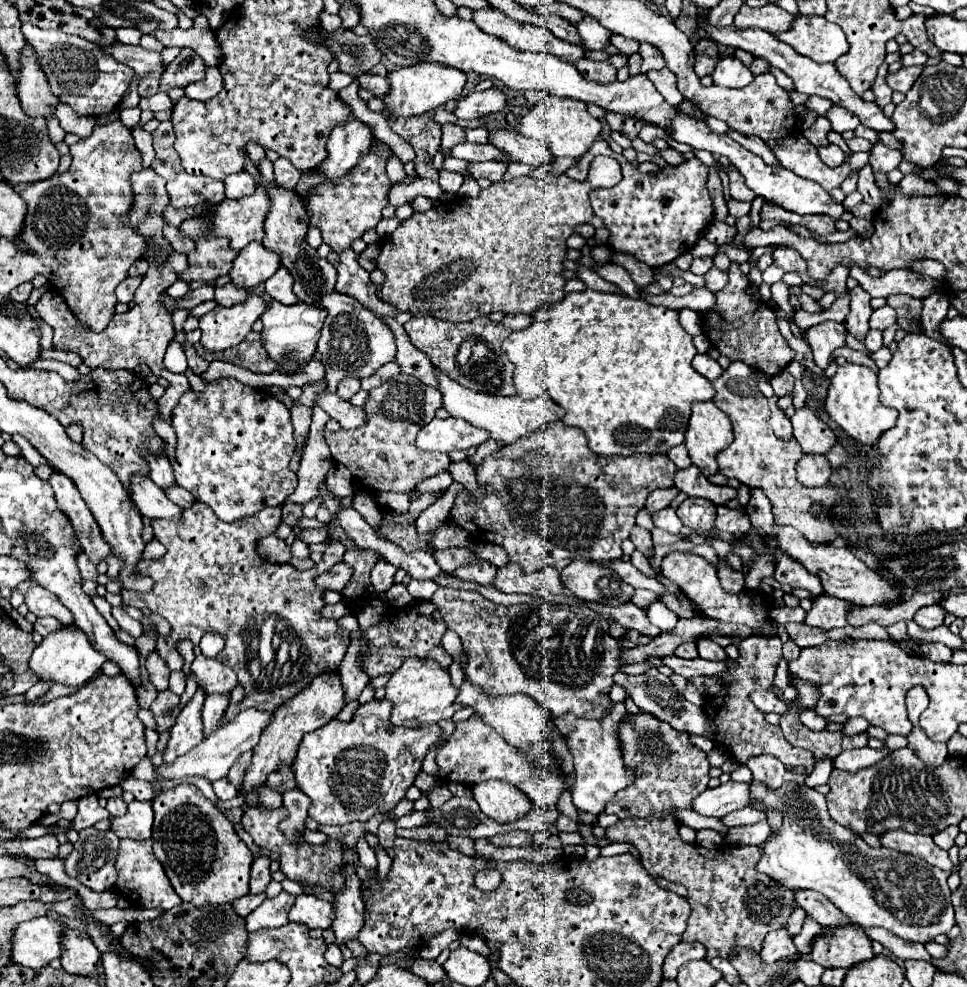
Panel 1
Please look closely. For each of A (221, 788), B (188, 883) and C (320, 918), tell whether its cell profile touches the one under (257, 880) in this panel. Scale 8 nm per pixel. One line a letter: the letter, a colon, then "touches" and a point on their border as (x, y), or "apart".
A: apart
B: touches (249, 874)
C: apart

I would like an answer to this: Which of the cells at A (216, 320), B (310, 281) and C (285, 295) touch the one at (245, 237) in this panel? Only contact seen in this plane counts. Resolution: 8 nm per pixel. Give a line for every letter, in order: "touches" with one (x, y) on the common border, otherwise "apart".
A: apart
B: touches (266, 212)
C: apart

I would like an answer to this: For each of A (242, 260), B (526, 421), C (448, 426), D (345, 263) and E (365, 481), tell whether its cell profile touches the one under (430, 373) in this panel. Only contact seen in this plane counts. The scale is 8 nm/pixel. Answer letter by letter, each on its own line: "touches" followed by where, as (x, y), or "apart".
A: apart
B: touches (437, 379)
C: apart
D: touches (387, 315)
E: touches (419, 379)

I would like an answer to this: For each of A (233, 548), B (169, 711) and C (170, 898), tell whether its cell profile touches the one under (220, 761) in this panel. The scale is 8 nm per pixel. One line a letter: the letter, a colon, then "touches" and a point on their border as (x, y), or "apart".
A: touches (249, 708)
B: apart
C: apart

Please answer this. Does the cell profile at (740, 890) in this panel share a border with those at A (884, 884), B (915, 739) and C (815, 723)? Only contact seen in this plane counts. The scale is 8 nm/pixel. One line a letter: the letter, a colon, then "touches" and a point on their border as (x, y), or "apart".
A: touches (769, 875)
B: apart
C: apart

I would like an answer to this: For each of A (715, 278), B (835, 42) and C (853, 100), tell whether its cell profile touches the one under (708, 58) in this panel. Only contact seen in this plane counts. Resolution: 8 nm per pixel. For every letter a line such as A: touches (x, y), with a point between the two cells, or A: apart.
A: apart
B: apart
C: touches (712, 40)

